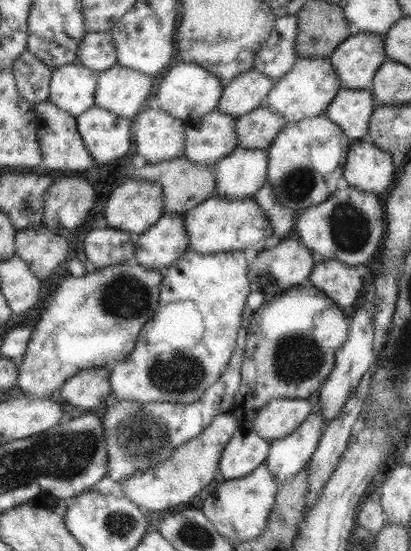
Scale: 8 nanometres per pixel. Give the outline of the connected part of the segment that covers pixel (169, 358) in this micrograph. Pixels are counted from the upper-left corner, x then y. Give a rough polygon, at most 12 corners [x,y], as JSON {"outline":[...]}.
{"outline":[[244,250],[165,268],[112,400],[183,404],[222,376]]}

